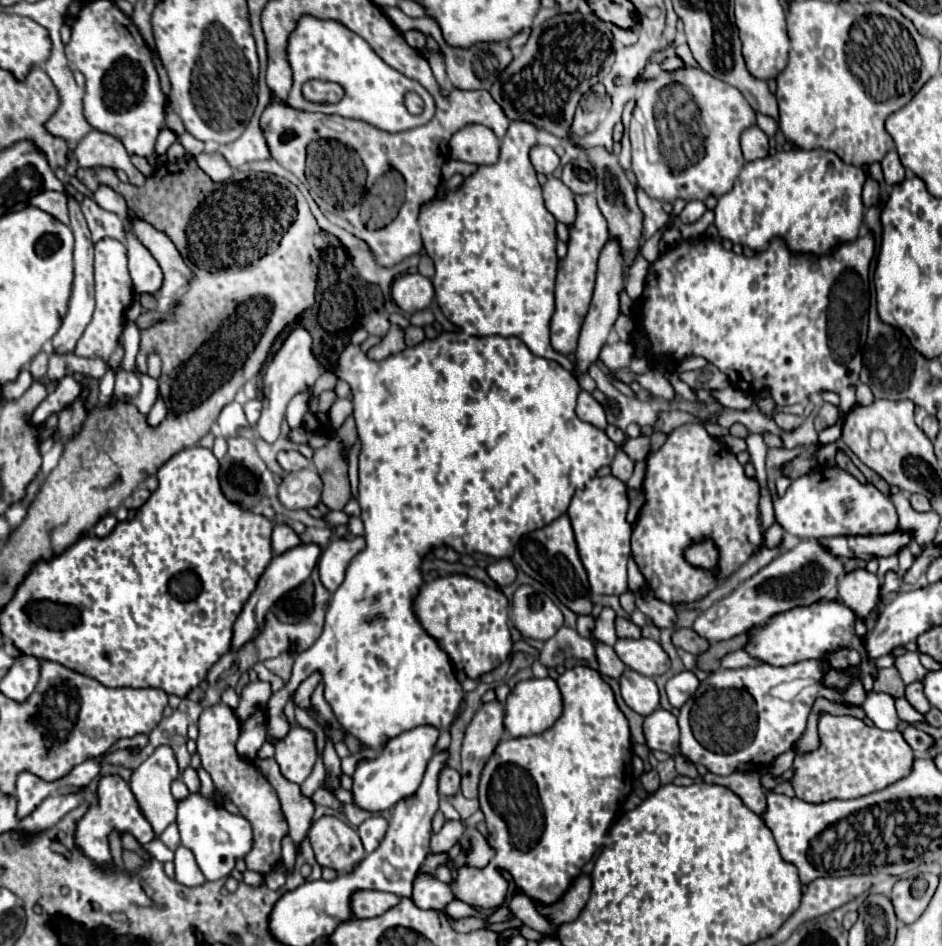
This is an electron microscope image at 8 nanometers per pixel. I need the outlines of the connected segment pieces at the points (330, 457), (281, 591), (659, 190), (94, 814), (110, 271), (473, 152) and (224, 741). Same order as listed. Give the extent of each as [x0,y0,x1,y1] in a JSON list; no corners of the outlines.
[[313,417,357,511],[233,543,321,647],[629,65,755,203],[77,775,155,867],[75,239,133,369],[449,125,499,165],[197,703,287,875]]

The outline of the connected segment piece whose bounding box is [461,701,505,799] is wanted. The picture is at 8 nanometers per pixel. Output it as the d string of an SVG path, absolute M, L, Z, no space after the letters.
M499 701L481 705L465 731L461 751L461 793L467 799L477 797L481 771L487 759L493 755L503 733L503 705Z

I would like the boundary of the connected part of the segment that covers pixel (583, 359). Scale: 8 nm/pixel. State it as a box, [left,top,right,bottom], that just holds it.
[575,239,625,371]

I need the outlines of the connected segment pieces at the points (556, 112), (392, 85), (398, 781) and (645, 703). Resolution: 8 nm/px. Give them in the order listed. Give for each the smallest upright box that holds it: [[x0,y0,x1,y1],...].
[[491,13,611,139],[287,15,435,133],[351,725,439,813],[619,667,659,715]]

